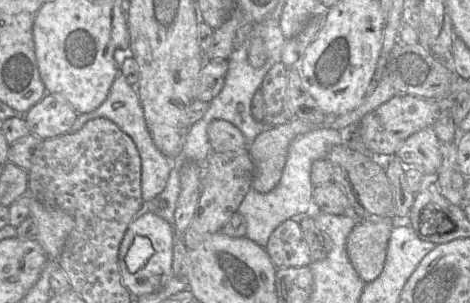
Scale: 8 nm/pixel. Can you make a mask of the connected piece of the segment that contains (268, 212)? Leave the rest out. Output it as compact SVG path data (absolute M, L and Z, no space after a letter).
M317 127L292 141L278 185L268 193L260 193L250 188L237 209L245 218L247 238L265 248L270 234L278 225L292 217L300 218L312 209L314 187L310 179L312 164L315 160L326 158L334 146L346 142L348 133L330 127Z

